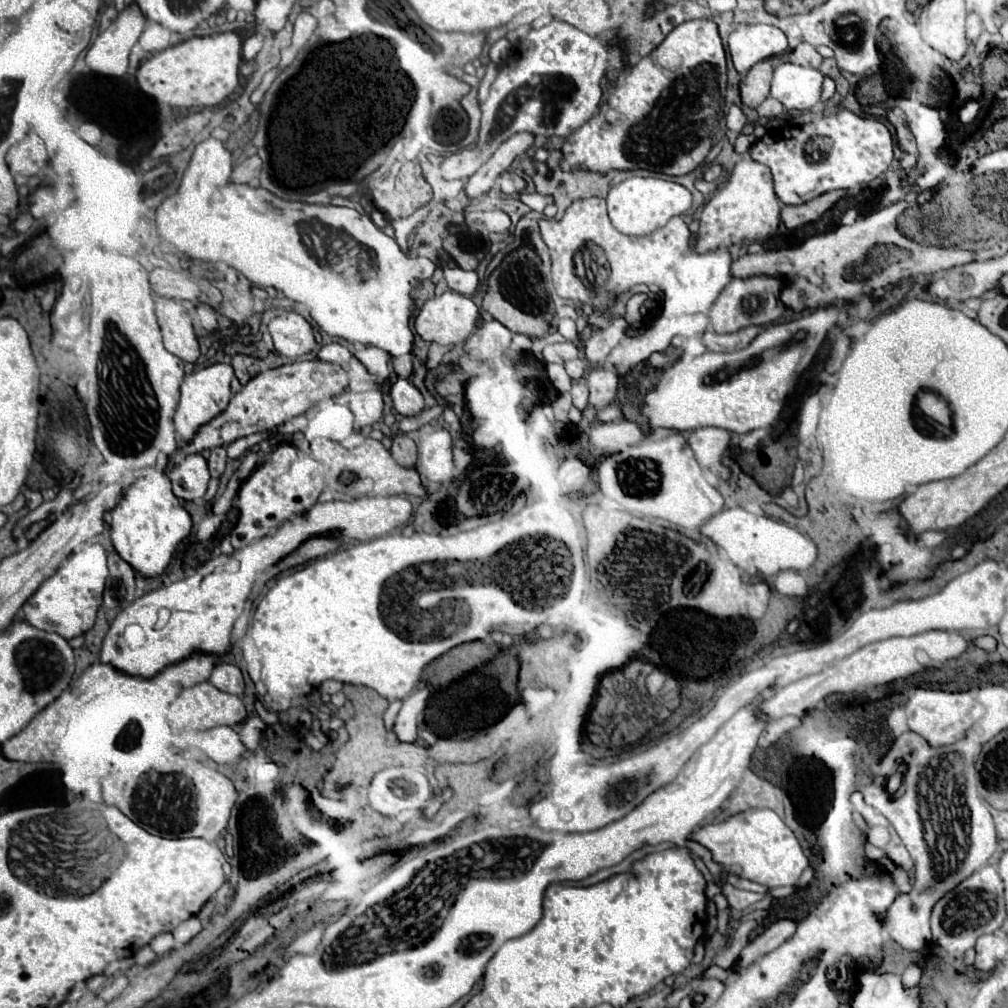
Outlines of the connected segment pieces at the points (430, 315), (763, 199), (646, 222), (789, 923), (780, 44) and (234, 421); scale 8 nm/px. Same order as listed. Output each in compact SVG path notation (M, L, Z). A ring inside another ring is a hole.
M446 291L444 295L434 297L422 305L422 309L416 313L414 319L414 331L422 341L428 343L458 345L470 337L470 333L476 329L476 321L478 321L478 307L472 303L472 299L454 291Z
M740 159L734 167L734 171L730 173L730 179L726 183L726 187L722 187L720 191L716 191L712 195L712 199L704 205L702 213L700 213L700 229L696 235L696 253L710 253L714 249L728 249L730 245L742 245L742 243L752 243L752 241L760 241L766 239L770 235L774 235L778 231L780 225L780 199L776 197L774 189L772 189L772 177L770 177L770 169L762 163L756 163L752 159Z
M630 177L610 189L606 203L608 203L610 221L620 233L646 235L654 233L654 229L664 227L672 217L686 213L692 205L692 195L686 187L674 181L664 181L654 177Z
M778 919L778 921L774 921L762 935L758 935L754 941L750 941L742 949L738 967L742 967L742 969L748 967L750 963L754 963L756 957L760 957L760 955L776 949L784 941L788 941L796 933L796 927L798 927L798 923L792 921L792 919Z
M740 25L730 33L728 39L730 55L738 73L748 73L748 69L772 55L788 51L786 35L772 25Z
M318 359L294 361L294 363L288 363L288 365L258 373L254 379L248 381L248 385L244 385L230 399L230 405L224 413L220 413L210 423L206 423L196 433L196 437L190 445L178 449L170 457L170 465L182 461L190 453L200 453L202 449L214 449L214 447L220 447L220 445L230 445L232 441L246 437L246 435L252 435L256 431L260 433L260 431L268 431L272 427L280 427L286 421L290 421L292 417L304 415L318 401L340 395L348 387L348 379L350 377L348 377L346 369L342 369L340 365L330 365L328 361L318 361Z

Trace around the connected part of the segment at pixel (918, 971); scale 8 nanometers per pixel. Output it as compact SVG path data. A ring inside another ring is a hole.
M910 963L906 969L904 969L904 973L902 973L902 981L904 981L904 987L912 987L912 985L916 985L918 981L920 981L920 977L922 977L922 967L918 965L918 963Z

